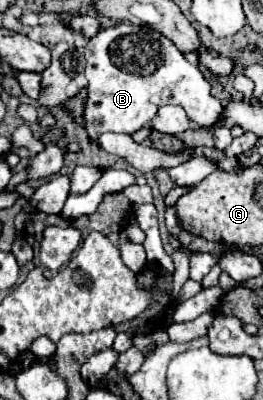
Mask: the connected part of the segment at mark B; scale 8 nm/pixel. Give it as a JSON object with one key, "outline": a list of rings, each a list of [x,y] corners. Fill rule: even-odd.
{"outline":[[[119,23],[115,27],[99,31],[95,37],[89,39],[85,47],[85,77],[89,81],[87,85],[87,101],[85,101],[85,131],[93,145],[99,143],[99,135],[103,133],[135,133],[137,129],[151,123],[157,109],[161,105],[179,105],[185,109],[187,117],[205,129],[211,129],[219,119],[223,119],[223,103],[211,95],[211,85],[203,77],[203,73],[197,69],[195,63],[191,63],[165,35],[159,31],[147,27],[147,25],[133,25],[133,23]]]}

